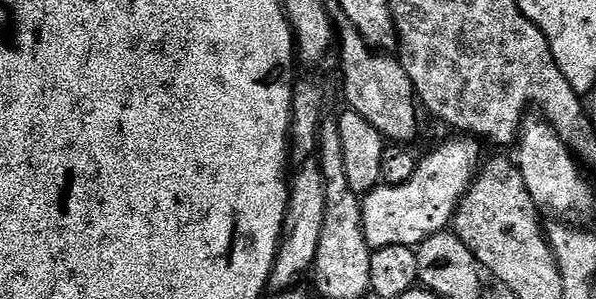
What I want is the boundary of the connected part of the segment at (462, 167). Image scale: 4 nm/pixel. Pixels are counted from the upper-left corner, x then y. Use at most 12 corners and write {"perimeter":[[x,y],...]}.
{"perimeter":[[446,142],[362,198],[371,251],[453,223],[472,181]]}

